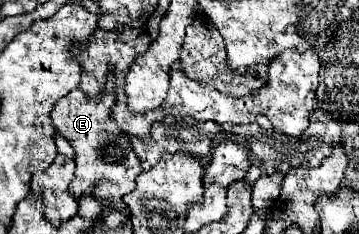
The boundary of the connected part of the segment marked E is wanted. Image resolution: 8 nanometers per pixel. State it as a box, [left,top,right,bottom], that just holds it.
[51,79,143,201]

